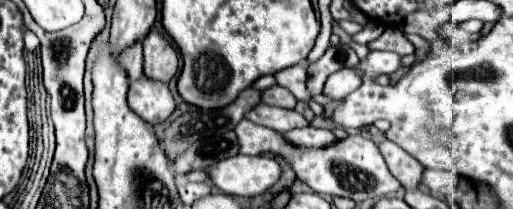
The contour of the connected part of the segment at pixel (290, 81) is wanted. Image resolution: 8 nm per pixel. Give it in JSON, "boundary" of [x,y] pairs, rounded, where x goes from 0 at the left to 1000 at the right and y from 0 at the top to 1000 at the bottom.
{"boundary":[[[583,301],[559,340],[544,340],[536,368],[548,416],[559,416],[583,483],[606,493],[610,455],[598,426],[598,301]]]}

